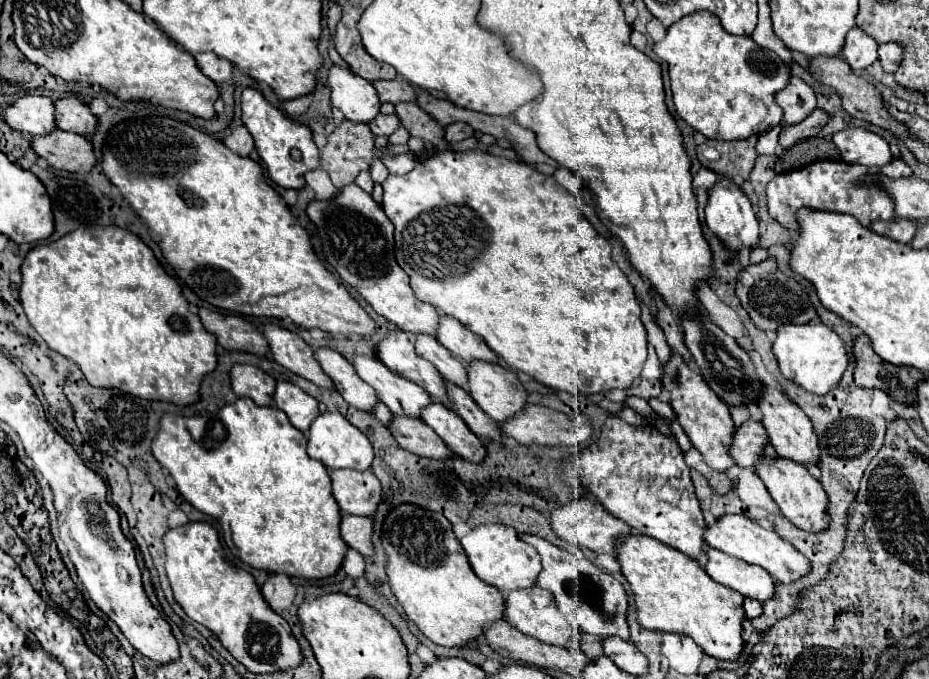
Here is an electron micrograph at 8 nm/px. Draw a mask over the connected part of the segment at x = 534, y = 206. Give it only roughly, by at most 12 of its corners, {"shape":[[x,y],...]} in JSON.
{"shape":[[484,151],[382,183],[420,301],[574,396],[646,361],[572,193]]}

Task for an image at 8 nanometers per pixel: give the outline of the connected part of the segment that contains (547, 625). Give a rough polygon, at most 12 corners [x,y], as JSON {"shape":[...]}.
{"shape":[[508,591],[504,617],[542,643],[568,647],[580,629],[550,591]]}

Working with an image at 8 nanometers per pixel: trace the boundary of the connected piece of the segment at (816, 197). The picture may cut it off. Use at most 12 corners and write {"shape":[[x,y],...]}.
{"shape":[[814,161],[766,185],[768,213],[796,231],[800,207],[854,215],[864,227],[892,219],[892,199],[854,181],[886,169]]}

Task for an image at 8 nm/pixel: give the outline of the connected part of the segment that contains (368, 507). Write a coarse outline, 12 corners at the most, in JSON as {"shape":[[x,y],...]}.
{"shape":[[336,469],[332,495],[342,513],[372,515],[380,481],[372,471]]}

